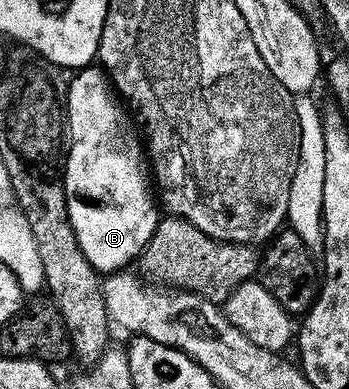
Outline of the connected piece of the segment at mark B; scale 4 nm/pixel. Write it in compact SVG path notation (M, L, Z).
M86 67L72 77L67 85L67 156L63 161L67 215L83 255L98 274L108 275L140 258L157 226L159 209L151 192L142 138L119 104L105 70Z

